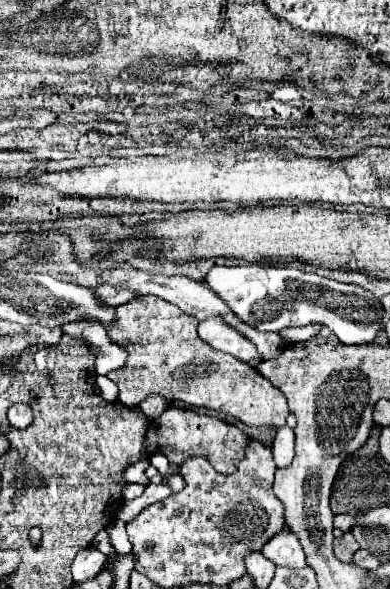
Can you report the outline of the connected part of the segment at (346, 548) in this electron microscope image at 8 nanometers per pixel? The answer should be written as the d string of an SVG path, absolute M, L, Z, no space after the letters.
M344 533L334 539L334 555L346 563L350 563L356 549L358 549L358 543L350 533Z

